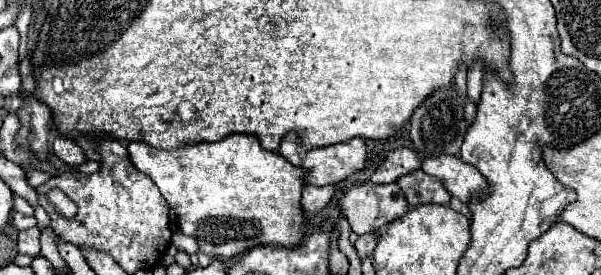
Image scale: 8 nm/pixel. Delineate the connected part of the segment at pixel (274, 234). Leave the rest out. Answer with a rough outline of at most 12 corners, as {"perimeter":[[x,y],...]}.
{"perimeter":[[254,134],[130,142],[180,230],[232,258],[302,242],[306,172]]}

